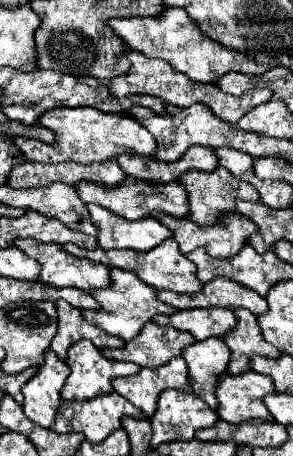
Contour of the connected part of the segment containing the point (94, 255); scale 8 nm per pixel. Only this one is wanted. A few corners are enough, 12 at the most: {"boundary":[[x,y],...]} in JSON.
{"boundary":[[173,238],[149,252],[65,252],[137,274],[155,290],[193,294],[201,290],[193,262]]}

